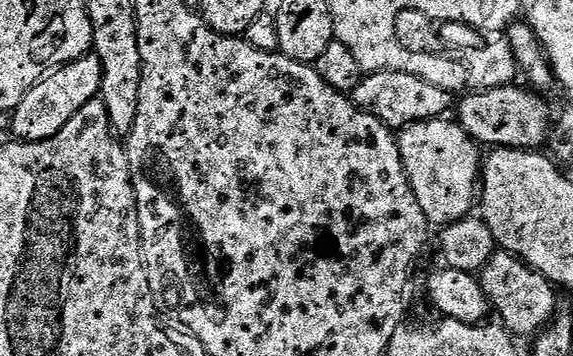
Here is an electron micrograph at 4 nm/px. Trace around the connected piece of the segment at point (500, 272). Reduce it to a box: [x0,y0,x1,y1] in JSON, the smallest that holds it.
[482,251,557,338]

